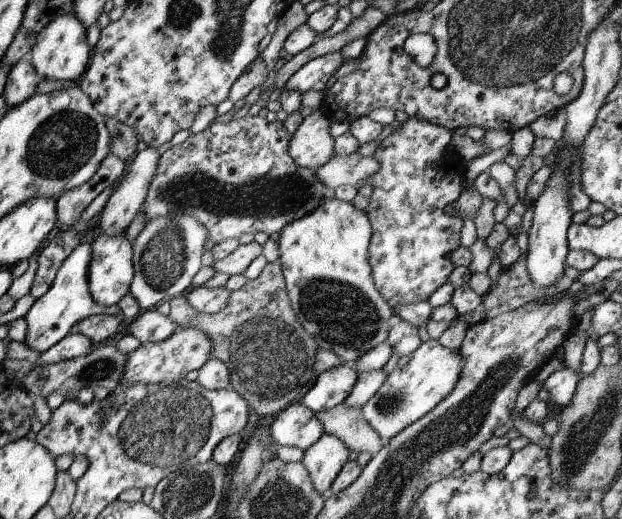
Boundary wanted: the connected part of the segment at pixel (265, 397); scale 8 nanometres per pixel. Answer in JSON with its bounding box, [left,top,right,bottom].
[168,261,317,415]

